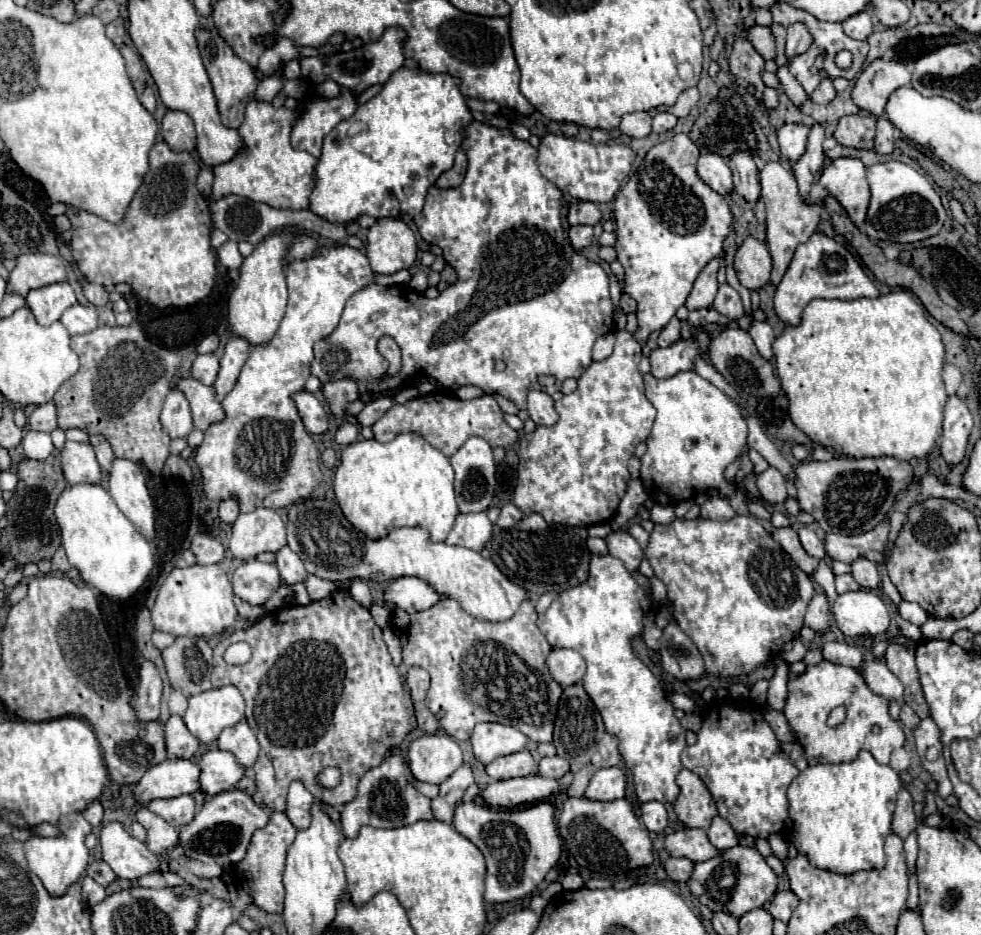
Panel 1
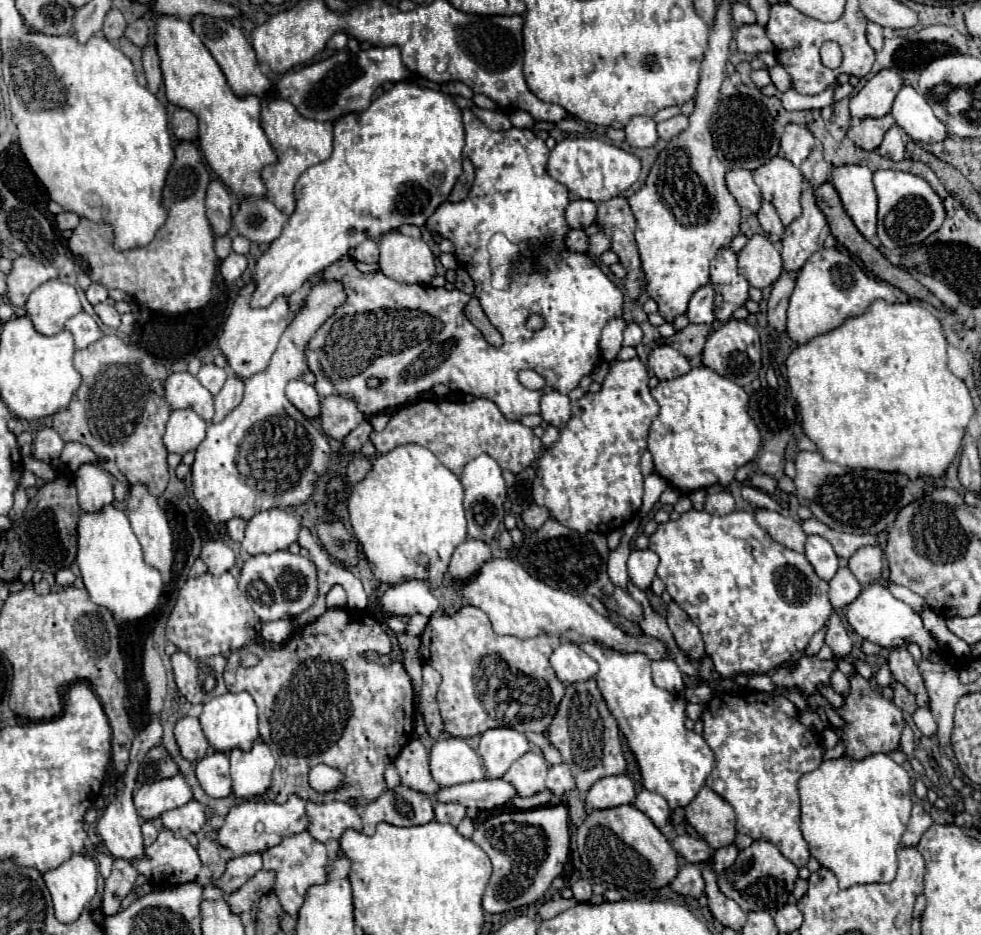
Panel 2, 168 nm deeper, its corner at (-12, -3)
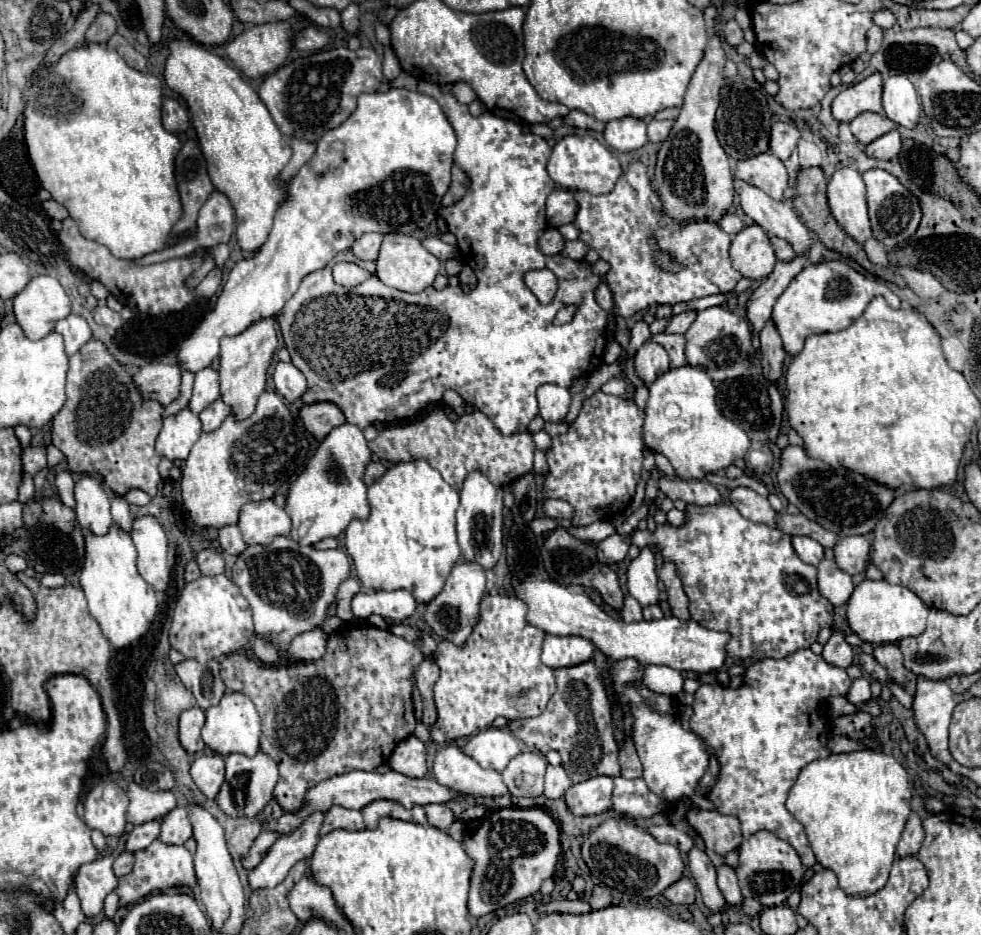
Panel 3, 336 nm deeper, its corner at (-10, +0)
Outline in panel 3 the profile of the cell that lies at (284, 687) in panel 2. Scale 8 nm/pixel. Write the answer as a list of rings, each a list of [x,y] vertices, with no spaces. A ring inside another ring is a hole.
[[[353,625],[335,631],[329,635],[327,653],[313,663],[273,667],[263,665],[257,659],[247,659],[243,653],[233,653],[221,659],[221,677],[227,693],[237,691],[247,695],[263,719],[261,751],[279,765],[275,799],[285,813],[297,813],[305,805],[307,789],[333,775],[343,775],[355,769],[373,771],[387,763],[393,747],[401,739],[413,735],[415,717],[411,677],[425,659],[431,657],[421,651],[421,639],[407,641],[373,625]]]

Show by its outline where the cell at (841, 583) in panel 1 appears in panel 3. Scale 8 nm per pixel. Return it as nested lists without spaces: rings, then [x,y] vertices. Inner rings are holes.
[[[823,559],[817,565],[817,583],[823,597],[827,597],[833,605],[843,605],[849,601],[855,585],[851,581],[851,575],[841,571],[833,559]]]

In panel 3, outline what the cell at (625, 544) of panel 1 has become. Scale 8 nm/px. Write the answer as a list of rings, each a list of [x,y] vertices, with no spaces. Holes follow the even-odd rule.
[[[645,547],[641,555],[629,563],[627,589],[629,589],[629,595],[633,595],[641,607],[659,603],[655,557],[649,547]]]

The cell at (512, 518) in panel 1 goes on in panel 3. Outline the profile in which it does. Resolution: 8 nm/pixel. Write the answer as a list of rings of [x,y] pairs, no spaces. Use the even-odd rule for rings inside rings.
[[[547,499],[543,505],[545,517],[553,519],[571,519],[573,517],[573,507],[561,499]]]

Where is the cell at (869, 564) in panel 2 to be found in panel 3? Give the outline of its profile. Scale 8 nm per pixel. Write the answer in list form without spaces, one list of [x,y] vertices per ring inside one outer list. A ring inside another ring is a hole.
[[[863,535],[841,537],[837,541],[837,547],[833,547],[837,567],[849,575],[865,571],[865,565],[869,561],[869,551],[871,551],[871,545]]]

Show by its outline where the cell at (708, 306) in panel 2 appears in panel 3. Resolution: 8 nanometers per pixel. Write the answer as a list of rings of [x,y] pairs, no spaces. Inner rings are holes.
[[[683,311],[683,313],[679,313],[679,315],[673,315],[671,319],[669,319],[669,325],[667,325],[667,333],[685,333],[687,329],[689,329],[689,325],[695,321],[695,311]]]

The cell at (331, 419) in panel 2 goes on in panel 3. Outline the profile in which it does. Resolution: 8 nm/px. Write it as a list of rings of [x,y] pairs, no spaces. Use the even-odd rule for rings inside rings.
[[[313,403],[313,405],[303,405],[299,411],[299,419],[303,421],[305,429],[317,439],[325,439],[325,435],[343,425],[345,417],[343,413],[333,405],[333,403]]]

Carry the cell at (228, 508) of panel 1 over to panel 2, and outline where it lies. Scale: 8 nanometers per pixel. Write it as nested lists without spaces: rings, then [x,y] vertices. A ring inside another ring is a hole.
[[[231,518],[227,522],[227,532],[229,532],[229,538],[233,542],[241,542],[243,540],[243,534],[245,534],[245,526],[247,526],[247,520],[243,518]]]

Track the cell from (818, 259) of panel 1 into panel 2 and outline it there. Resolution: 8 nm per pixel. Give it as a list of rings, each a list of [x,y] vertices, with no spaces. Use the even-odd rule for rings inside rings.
[[[821,248],[805,262],[797,276],[797,284],[787,308],[787,334],[791,340],[803,344],[813,336],[833,330],[847,316],[863,314],[877,298],[889,304],[895,302],[891,288],[875,278],[869,278],[849,254],[843,254],[837,248]]]

